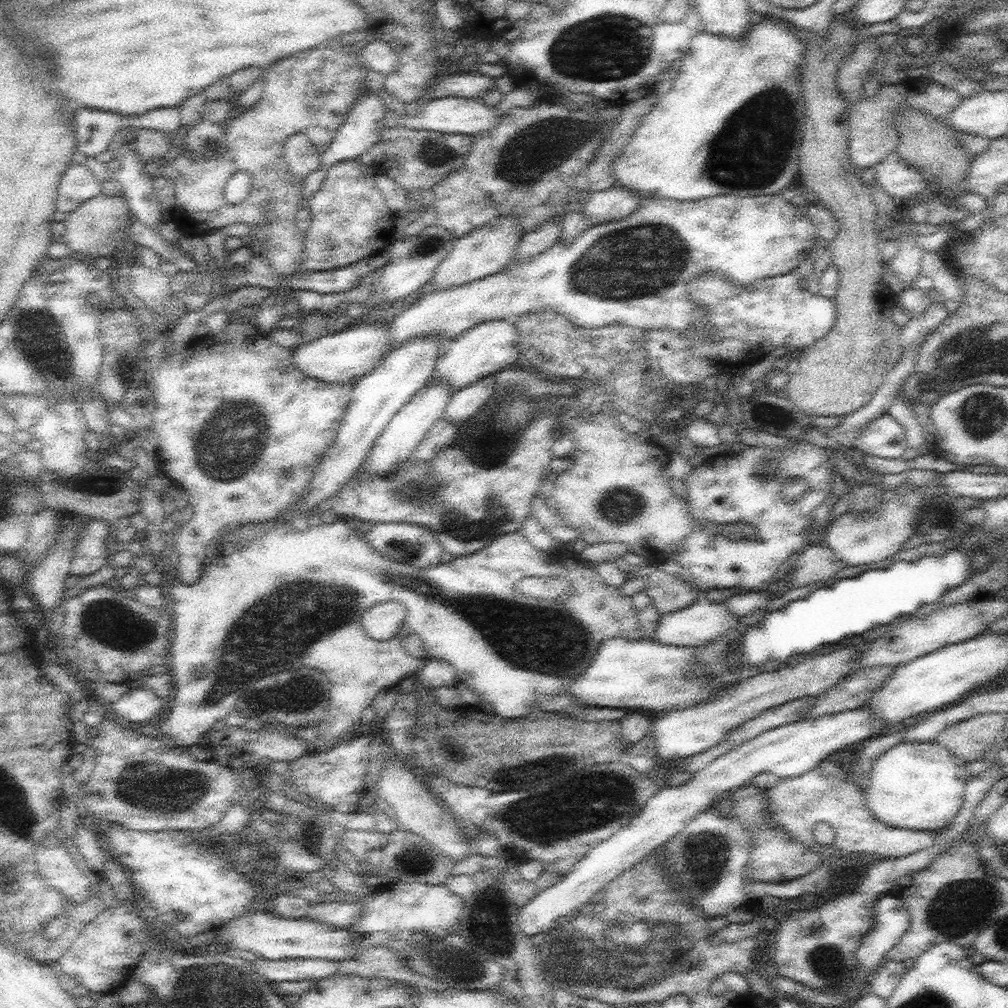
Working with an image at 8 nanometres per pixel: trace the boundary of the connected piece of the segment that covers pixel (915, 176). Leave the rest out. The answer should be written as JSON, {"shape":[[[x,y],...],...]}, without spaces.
{"shape":[[[897,150],[887,154],[887,157],[875,167],[876,182],[896,200],[905,200],[912,196],[919,198],[920,192],[930,186],[921,171],[901,160]]]}

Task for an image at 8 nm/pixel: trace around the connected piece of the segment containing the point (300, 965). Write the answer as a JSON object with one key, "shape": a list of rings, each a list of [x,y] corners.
{"shape":[[[288,958],[288,960],[260,960],[258,972],[274,982],[297,980],[319,981],[337,972],[339,962],[320,958]]]}

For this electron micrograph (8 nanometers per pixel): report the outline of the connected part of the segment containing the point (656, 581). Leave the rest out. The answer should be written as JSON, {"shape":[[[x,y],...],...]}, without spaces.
{"shape":[[[658,568],[657,571],[647,576],[647,579],[645,591],[652,597],[652,602],[662,615],[690,606],[696,600],[696,596],[698,596],[698,586],[690,581],[684,581],[679,575],[666,574],[664,569]]]}

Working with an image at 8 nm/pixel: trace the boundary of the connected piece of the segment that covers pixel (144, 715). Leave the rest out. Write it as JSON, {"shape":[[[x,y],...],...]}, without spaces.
{"shape":[[[143,685],[122,695],[114,704],[114,710],[127,722],[140,722],[143,725],[148,720],[158,717],[162,712],[163,703],[164,701],[150,688]]]}

